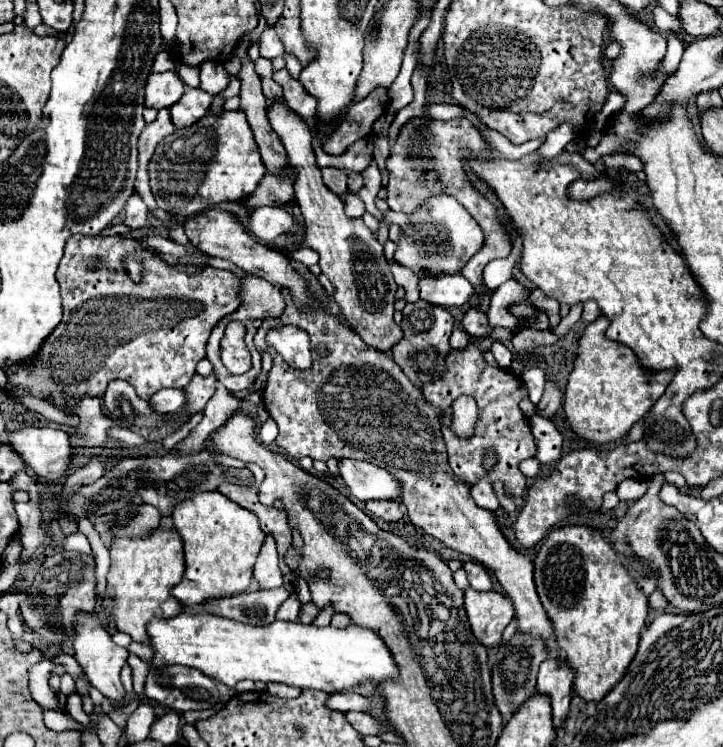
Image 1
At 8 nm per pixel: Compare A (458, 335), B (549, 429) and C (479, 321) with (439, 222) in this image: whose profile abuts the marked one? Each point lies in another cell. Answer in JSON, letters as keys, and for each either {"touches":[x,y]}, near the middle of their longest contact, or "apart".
{"A":"apart","B":"apart","C":"apart"}

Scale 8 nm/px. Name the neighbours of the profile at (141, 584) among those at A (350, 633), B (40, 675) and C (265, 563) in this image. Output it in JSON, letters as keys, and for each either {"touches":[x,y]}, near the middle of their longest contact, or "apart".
{"A":{"touches":[157,617]},"B":"apart","C":"apart"}

